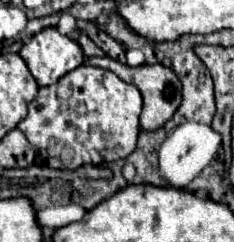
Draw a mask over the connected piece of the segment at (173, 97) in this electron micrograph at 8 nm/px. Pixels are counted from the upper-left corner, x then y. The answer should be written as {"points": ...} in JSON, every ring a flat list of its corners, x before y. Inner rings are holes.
{"points":[[91,57,85,61,85,65,95,65,95,67,103,67,103,69,109,69,113,71,119,79,123,79,125,83,131,83,135,85,141,95,143,95,143,111,141,111,141,117,139,117,139,125,141,129,147,129,147,131,155,131,159,127,163,127,171,117,173,113,177,111,179,103,181,103,181,81,179,77,165,65,141,65,141,67,129,67,129,65,123,65,111,57]]}

